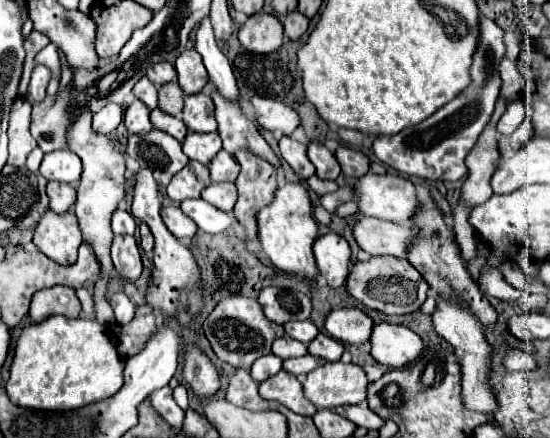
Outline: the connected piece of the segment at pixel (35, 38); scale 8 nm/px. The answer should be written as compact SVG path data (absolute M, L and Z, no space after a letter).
M32 31L26 39L26 63L24 63L24 73L22 75L26 75L26 77L32 75L32 69L36 67L34 57L38 55L40 49L44 49L44 35L38 33L38 31Z

